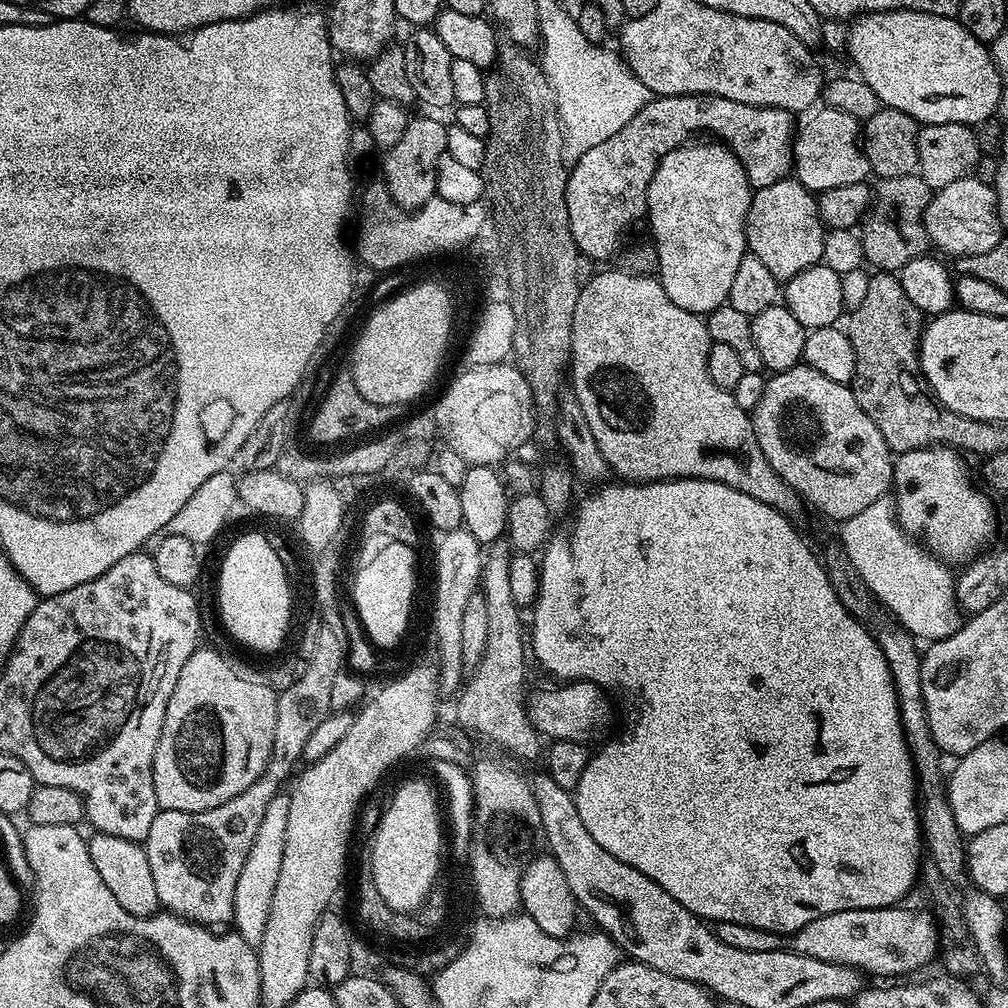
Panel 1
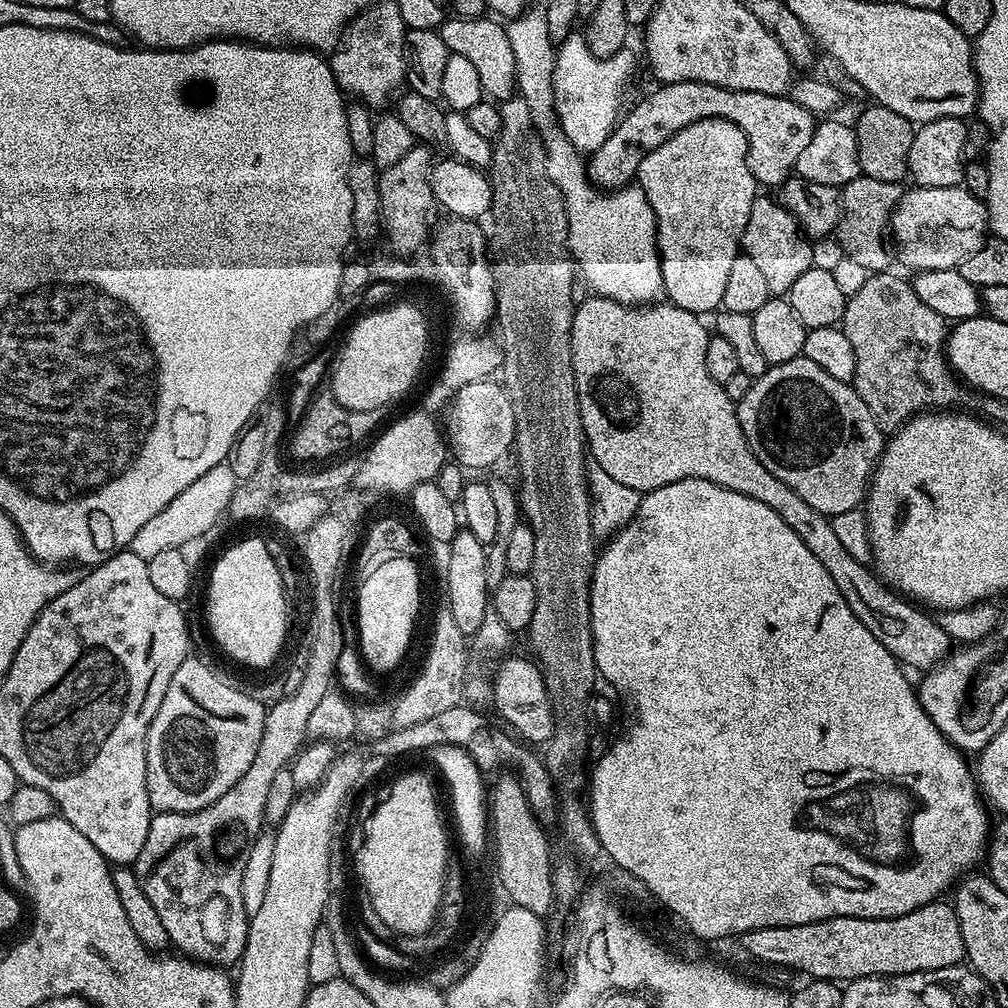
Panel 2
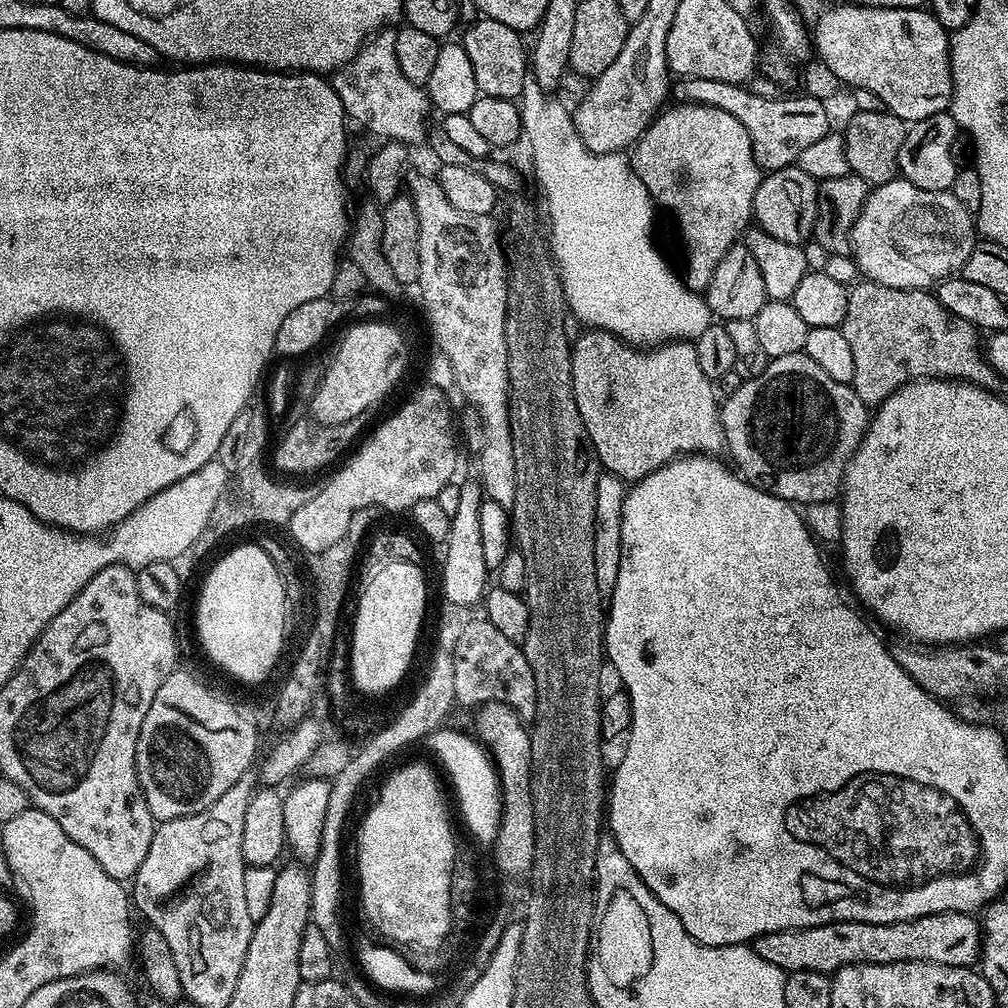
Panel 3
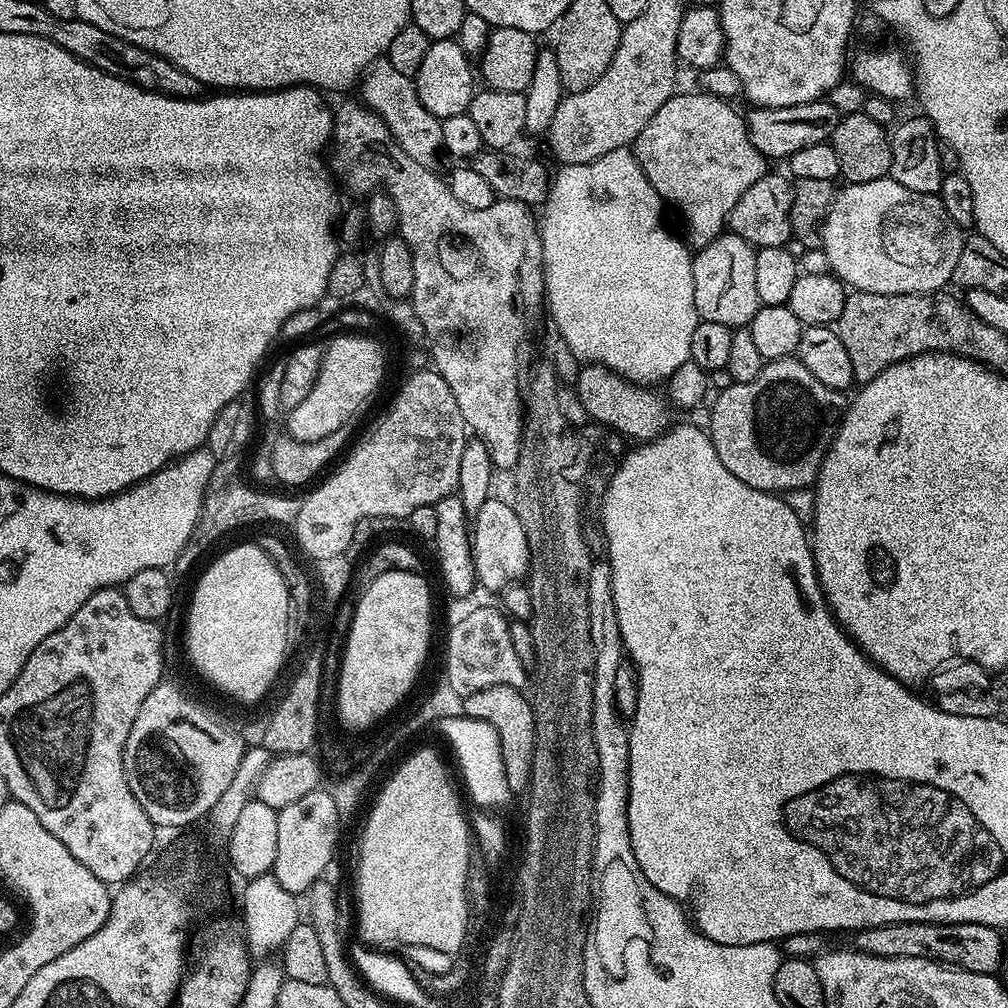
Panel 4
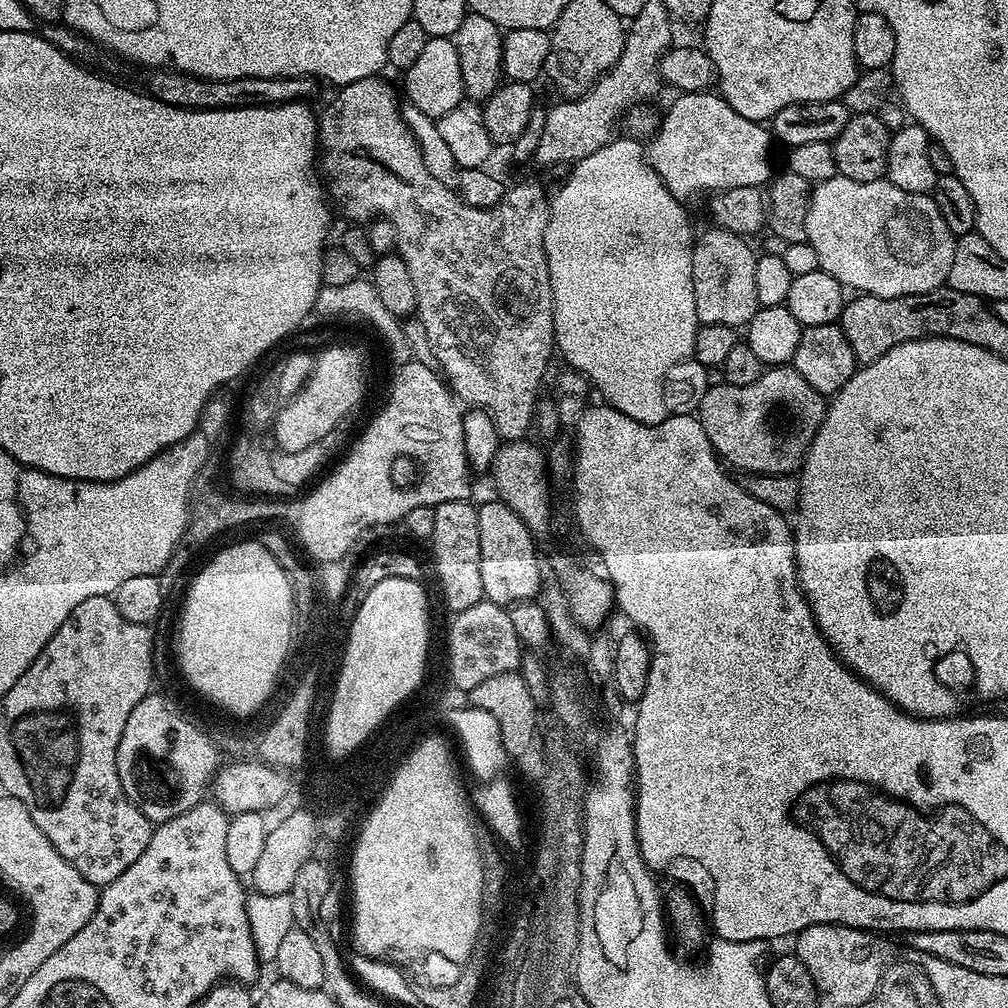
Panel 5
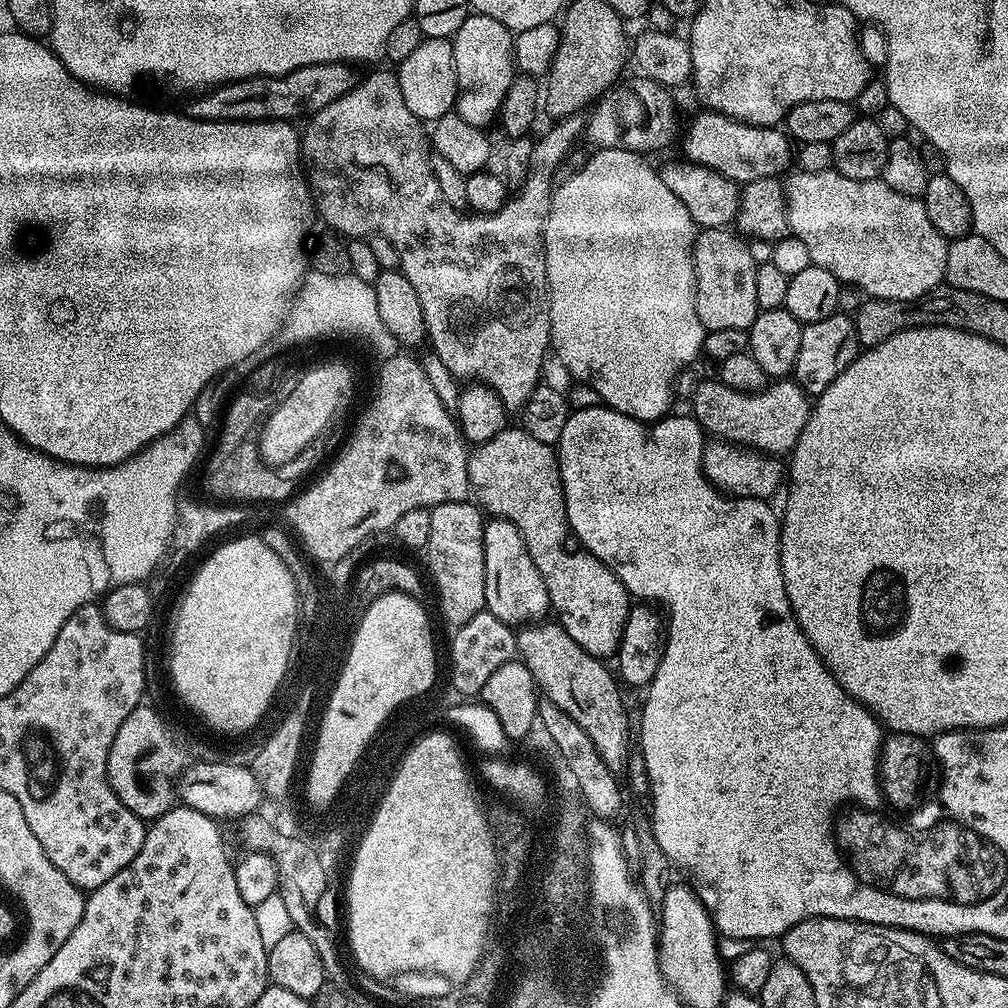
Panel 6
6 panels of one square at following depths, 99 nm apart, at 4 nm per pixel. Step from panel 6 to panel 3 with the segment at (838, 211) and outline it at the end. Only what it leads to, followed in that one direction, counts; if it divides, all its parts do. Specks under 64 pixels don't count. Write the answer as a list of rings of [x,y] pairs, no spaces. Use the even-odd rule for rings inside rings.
[[[897,178],[885,184],[877,184],[869,191],[864,208],[852,227],[850,255],[855,260],[857,269],[875,284],[891,288],[928,290],[949,276],[959,273],[977,242],[978,229],[973,213],[968,212],[966,206],[962,206],[962,202],[958,202],[958,198],[954,198],[950,190],[922,190],[906,179]]]

